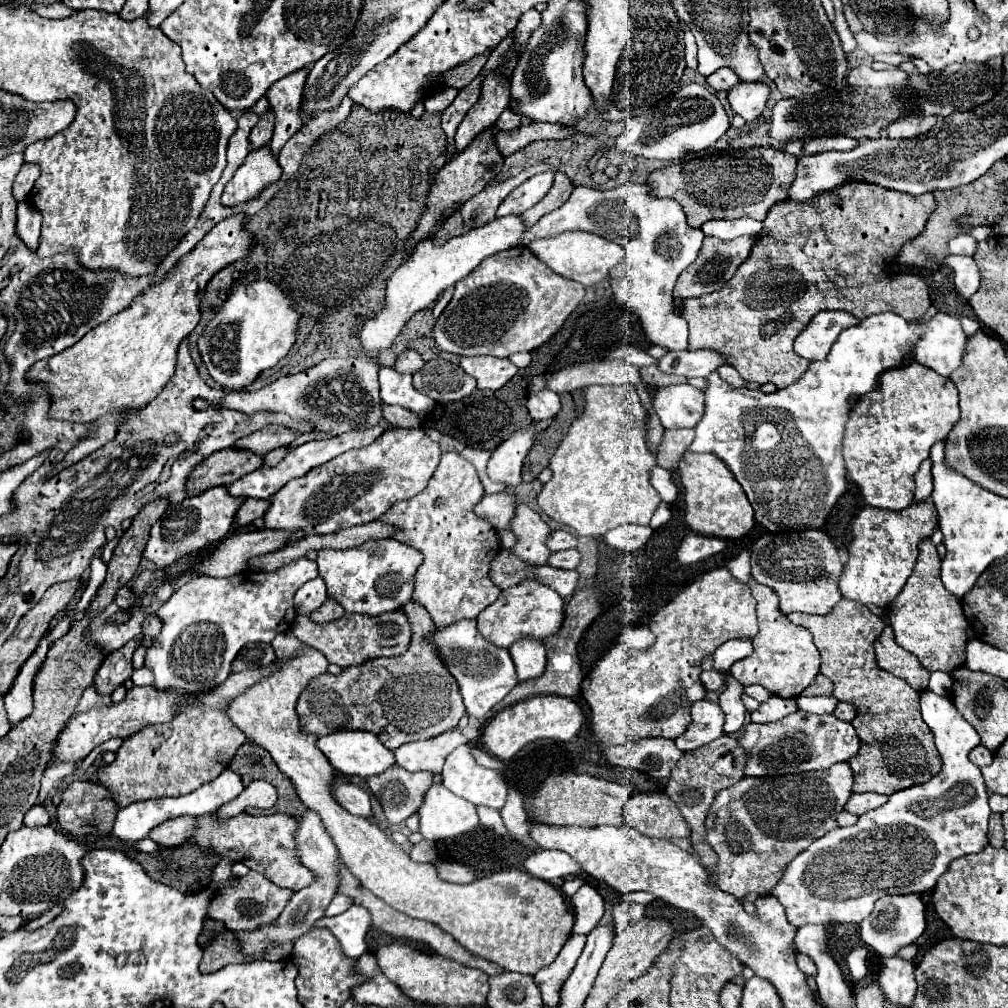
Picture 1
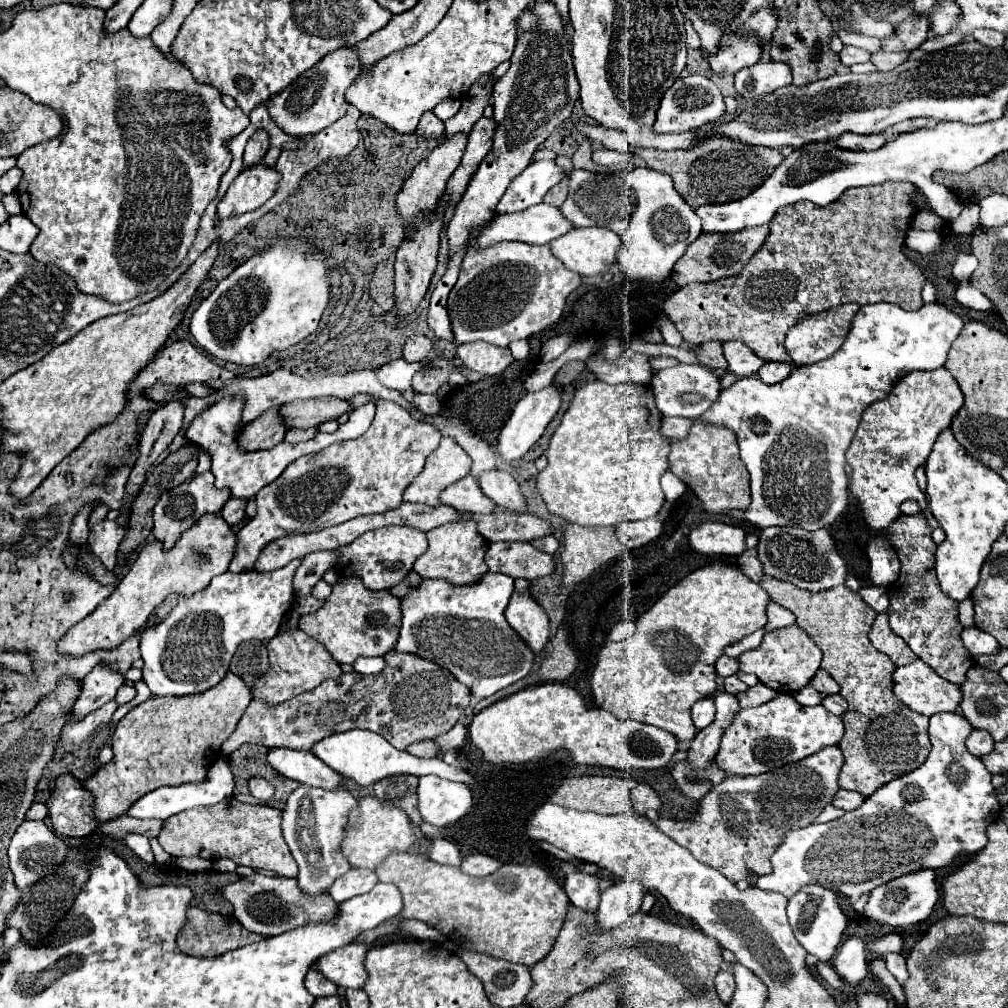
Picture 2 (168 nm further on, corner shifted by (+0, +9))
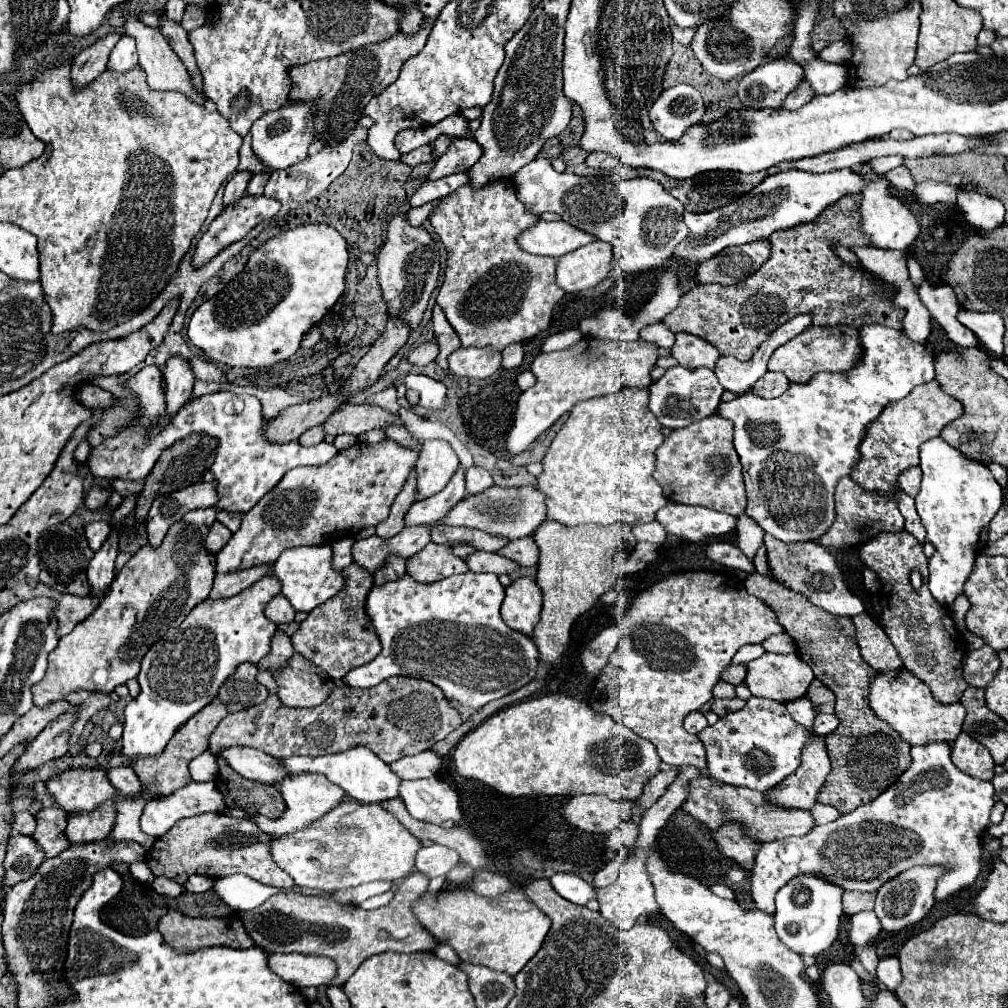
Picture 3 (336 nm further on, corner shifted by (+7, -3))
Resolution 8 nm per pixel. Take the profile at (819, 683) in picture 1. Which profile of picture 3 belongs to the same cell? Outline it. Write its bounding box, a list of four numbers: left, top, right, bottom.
[807,679,835,713]

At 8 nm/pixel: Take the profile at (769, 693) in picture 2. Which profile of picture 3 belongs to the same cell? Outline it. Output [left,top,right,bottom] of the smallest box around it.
[711,697,745,717]

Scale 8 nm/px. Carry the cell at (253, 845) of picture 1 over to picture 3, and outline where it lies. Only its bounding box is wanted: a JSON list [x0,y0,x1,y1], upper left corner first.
[145,813,295,889]

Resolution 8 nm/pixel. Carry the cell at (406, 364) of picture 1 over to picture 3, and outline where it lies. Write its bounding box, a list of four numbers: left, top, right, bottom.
[407,341,439,365]

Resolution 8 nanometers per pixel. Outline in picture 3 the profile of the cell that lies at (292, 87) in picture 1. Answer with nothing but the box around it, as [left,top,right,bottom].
[247,173,269,195]

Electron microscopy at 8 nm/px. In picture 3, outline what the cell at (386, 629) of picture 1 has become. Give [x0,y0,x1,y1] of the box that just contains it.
[291,563,381,679]

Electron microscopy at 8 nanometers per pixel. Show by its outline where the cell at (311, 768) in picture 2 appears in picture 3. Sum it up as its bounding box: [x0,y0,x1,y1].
[219,747,289,783]

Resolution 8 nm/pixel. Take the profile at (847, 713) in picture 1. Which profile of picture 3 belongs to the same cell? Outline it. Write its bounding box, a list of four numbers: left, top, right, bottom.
[815,715,839,737]

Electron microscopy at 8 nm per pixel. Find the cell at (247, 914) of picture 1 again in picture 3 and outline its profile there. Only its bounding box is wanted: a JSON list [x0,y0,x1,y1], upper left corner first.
[239,871,437,985]

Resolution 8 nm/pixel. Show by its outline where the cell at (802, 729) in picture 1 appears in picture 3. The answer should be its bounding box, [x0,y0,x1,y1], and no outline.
[699,697,809,791]

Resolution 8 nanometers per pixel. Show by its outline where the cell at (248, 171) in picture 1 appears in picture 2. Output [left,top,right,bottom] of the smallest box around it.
[218,161,280,219]

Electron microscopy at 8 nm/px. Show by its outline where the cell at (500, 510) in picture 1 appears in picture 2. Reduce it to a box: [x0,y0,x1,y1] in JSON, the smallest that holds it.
[442,475,496,513]

